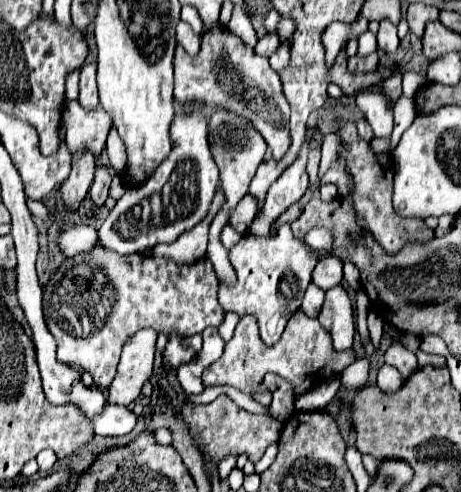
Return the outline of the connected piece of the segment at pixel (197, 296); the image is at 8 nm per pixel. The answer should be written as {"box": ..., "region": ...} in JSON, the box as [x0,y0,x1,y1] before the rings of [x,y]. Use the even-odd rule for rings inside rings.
{"box":[43,244,225,390],"region":[[[97,244],[91,254],[77,254],[63,262],[55,276],[45,284],[43,314],[47,314],[47,328],[57,342],[57,360],[69,366],[81,366],[93,376],[95,386],[105,390],[115,376],[123,344],[135,332],[153,328],[165,336],[171,332],[195,336],[207,326],[219,326],[225,310],[217,302],[217,290],[219,280],[207,258],[201,258],[195,264],[177,266],[169,258],[151,258],[143,254],[119,256]],[[81,262],[87,262],[83,264],[83,272],[77,270]],[[75,296],[79,296],[79,300],[91,300],[91,306],[89,302],[79,302],[77,310],[77,304],[73,302]],[[67,318],[85,318],[85,334],[75,336]]]}

